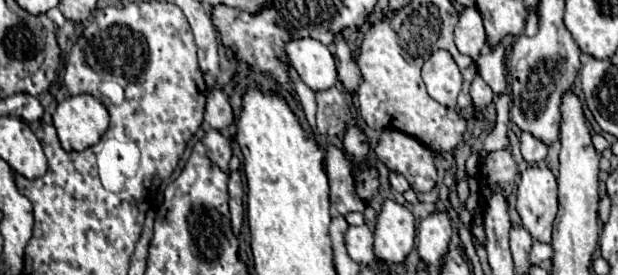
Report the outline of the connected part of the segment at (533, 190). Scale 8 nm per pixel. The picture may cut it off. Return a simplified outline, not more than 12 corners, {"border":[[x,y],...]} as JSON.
{"border":[[550,167],[520,173],[516,211],[532,239],[550,243],[558,185]]}

